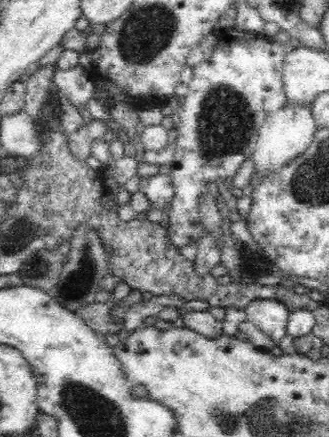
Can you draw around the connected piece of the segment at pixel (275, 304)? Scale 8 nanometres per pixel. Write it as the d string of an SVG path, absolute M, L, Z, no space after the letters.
M258 298L249 302L245 309L248 320L273 341L278 342L285 335L289 312L281 302Z

